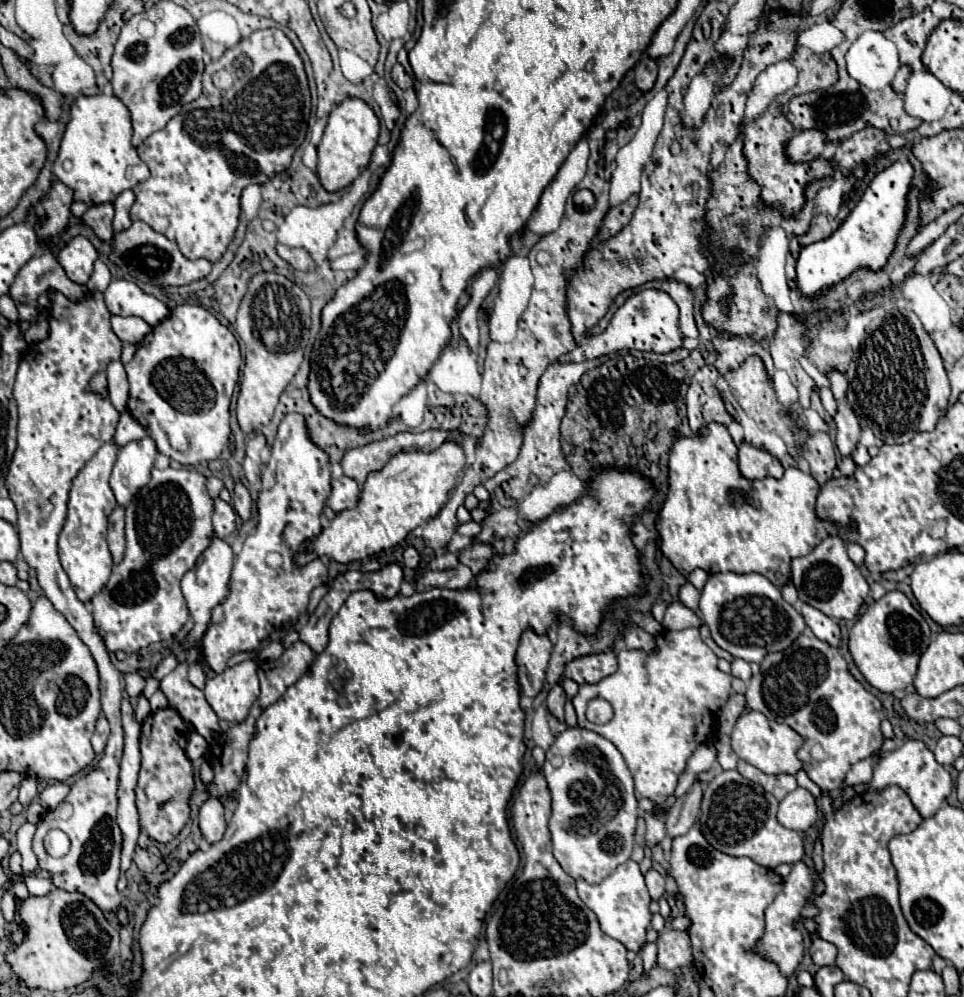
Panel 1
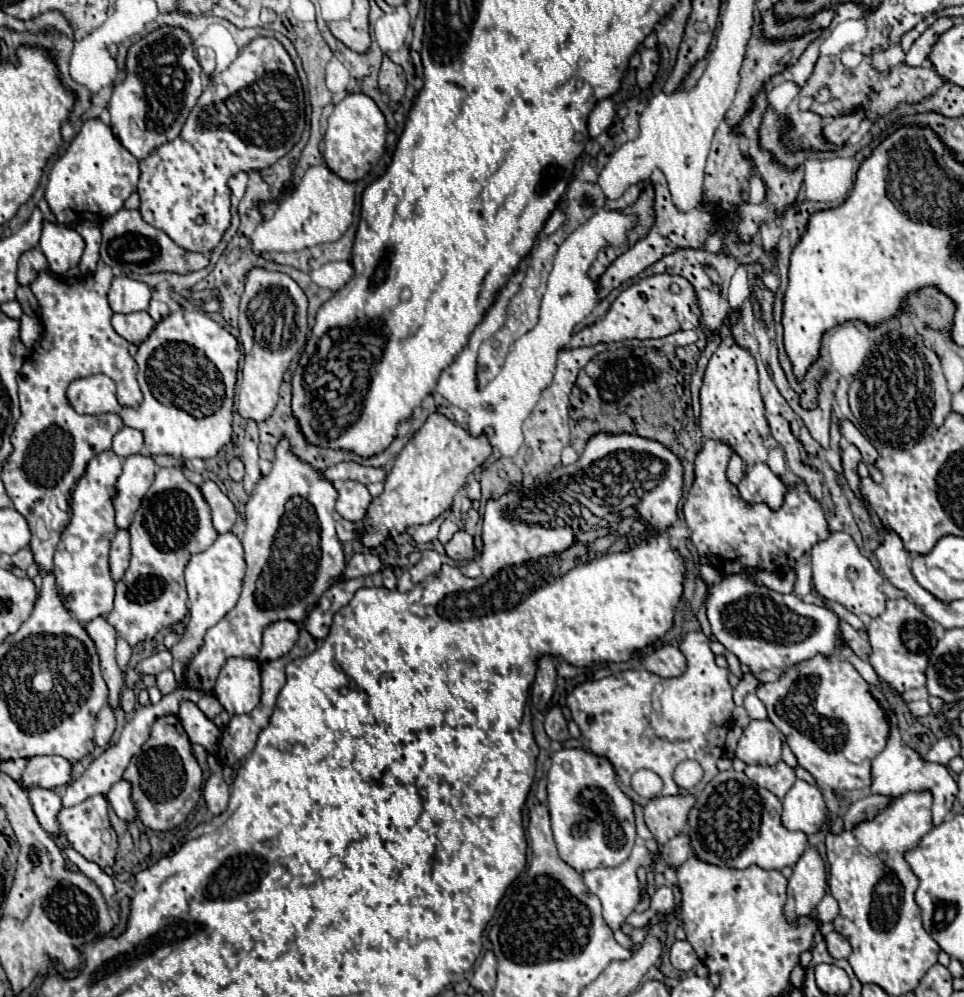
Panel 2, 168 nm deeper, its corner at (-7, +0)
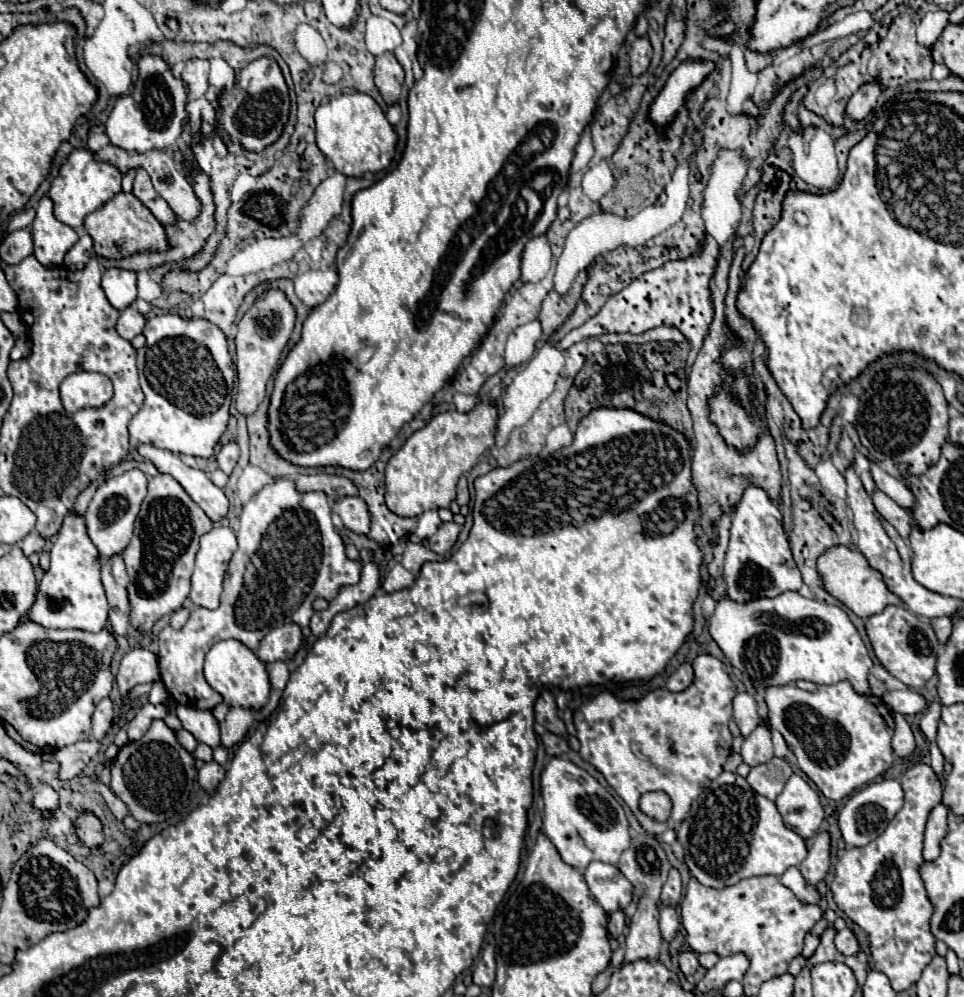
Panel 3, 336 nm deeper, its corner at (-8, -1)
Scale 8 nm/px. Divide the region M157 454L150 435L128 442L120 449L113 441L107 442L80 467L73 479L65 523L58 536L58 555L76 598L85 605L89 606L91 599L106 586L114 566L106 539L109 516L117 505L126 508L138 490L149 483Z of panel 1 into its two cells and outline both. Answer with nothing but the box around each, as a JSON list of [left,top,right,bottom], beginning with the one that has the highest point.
[[110,435,157,508],[58,441,118,606]]

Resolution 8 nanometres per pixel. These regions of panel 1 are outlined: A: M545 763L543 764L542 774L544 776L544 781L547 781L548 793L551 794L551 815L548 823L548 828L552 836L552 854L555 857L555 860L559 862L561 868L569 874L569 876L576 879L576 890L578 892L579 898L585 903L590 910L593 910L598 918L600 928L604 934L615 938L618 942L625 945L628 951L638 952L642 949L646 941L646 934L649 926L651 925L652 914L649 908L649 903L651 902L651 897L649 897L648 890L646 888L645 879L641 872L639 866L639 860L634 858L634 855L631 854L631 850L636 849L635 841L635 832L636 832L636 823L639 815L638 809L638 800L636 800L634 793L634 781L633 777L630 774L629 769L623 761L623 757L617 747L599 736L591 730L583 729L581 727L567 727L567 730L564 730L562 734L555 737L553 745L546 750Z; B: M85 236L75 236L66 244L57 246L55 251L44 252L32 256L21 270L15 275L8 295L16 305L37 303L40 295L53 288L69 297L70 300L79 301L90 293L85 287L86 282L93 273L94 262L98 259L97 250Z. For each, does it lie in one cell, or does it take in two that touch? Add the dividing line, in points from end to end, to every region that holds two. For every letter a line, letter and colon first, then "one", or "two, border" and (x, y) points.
A: two, border (633, 858), (623, 861), (597, 883), (588, 882), (580, 877), (576, 879)
B: two, border (54, 252), (55, 261), (64, 272), (74, 281), (84, 285)

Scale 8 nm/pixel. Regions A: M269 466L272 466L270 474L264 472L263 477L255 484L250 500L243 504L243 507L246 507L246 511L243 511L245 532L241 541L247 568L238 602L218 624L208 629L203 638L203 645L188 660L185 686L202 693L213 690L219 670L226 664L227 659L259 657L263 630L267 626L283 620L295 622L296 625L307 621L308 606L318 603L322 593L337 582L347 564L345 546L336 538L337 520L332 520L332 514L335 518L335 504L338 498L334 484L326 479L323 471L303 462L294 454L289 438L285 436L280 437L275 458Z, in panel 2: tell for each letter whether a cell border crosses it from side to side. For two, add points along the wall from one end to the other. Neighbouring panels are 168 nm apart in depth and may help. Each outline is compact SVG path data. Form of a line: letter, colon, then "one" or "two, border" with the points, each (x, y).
A: one

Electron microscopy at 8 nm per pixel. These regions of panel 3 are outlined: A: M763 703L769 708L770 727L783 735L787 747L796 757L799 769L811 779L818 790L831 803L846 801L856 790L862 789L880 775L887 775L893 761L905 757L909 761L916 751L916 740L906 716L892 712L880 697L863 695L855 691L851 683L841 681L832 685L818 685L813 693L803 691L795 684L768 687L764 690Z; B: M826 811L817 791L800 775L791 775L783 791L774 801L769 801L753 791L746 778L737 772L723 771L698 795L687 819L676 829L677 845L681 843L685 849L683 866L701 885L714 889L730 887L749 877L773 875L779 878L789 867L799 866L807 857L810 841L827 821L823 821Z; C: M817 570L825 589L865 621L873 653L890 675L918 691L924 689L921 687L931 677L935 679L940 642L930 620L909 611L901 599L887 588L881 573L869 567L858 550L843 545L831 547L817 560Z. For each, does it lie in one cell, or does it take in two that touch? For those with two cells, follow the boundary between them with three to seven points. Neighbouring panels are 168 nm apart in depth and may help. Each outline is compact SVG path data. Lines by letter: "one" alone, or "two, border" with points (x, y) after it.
A: two, border (894, 713), (891, 747), (897, 759)
B: two, border (774, 801), (781, 820), (808, 843)
C: two, border (902, 605), (888, 604), (879, 612), (864, 620)

